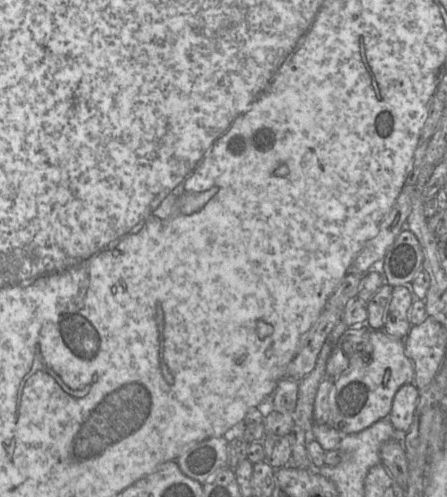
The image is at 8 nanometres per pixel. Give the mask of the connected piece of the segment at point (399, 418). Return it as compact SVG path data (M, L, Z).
M413 383L403 385L398 389L388 416L395 429L403 432L410 429L418 399L419 389Z

